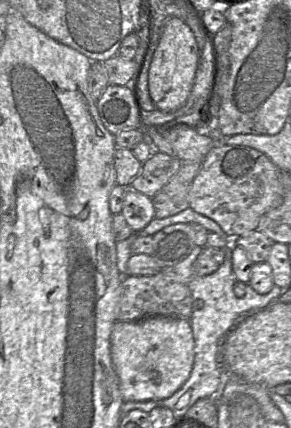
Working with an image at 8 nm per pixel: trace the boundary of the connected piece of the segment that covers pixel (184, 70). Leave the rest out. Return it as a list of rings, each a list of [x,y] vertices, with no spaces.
[[[170,18],[163,27],[148,72],[148,92],[155,109],[173,113],[186,104],[195,78],[198,45],[191,28],[180,18]]]

